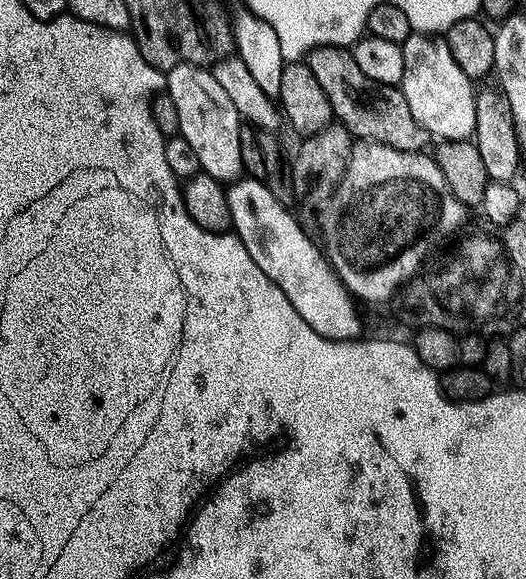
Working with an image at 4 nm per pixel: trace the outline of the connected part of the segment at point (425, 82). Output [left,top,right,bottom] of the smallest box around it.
[402,32,477,141]

